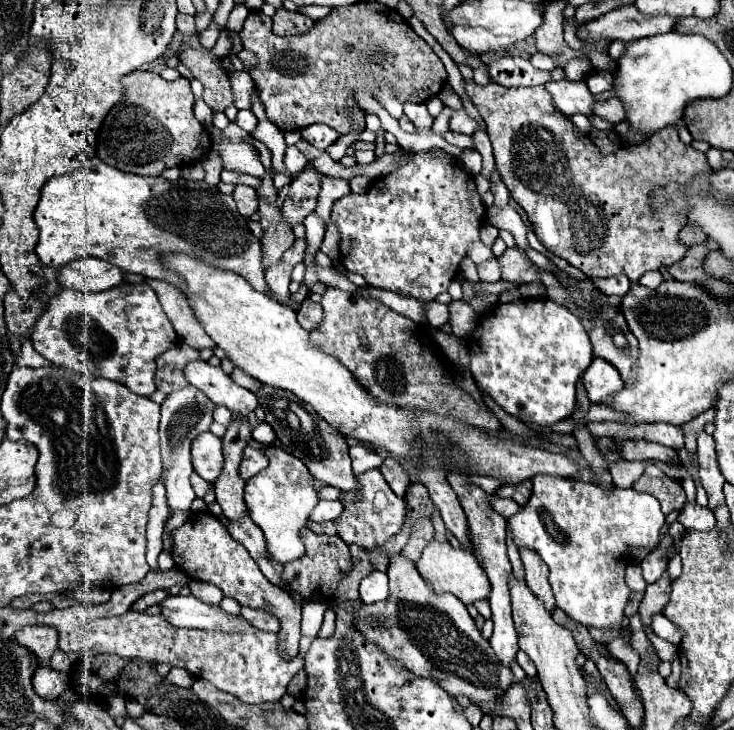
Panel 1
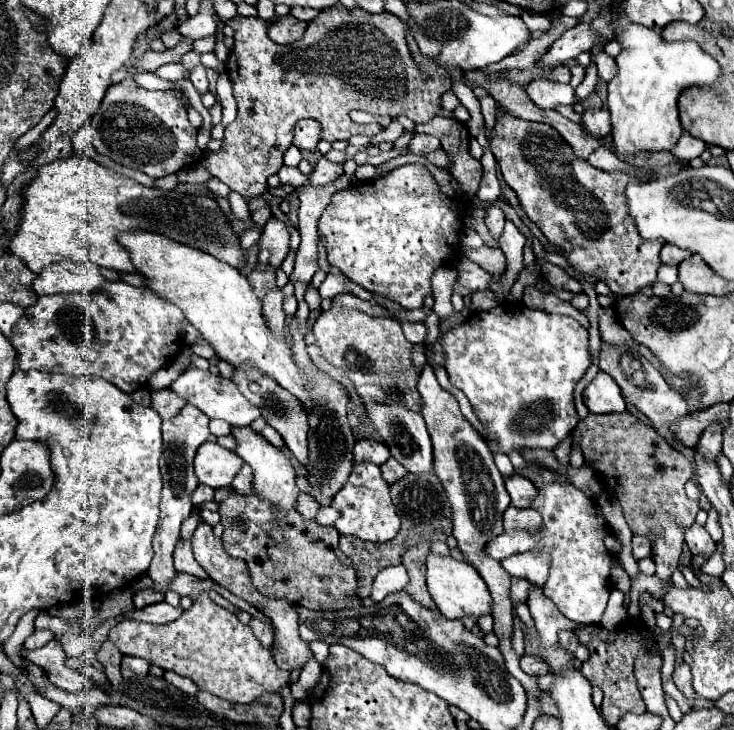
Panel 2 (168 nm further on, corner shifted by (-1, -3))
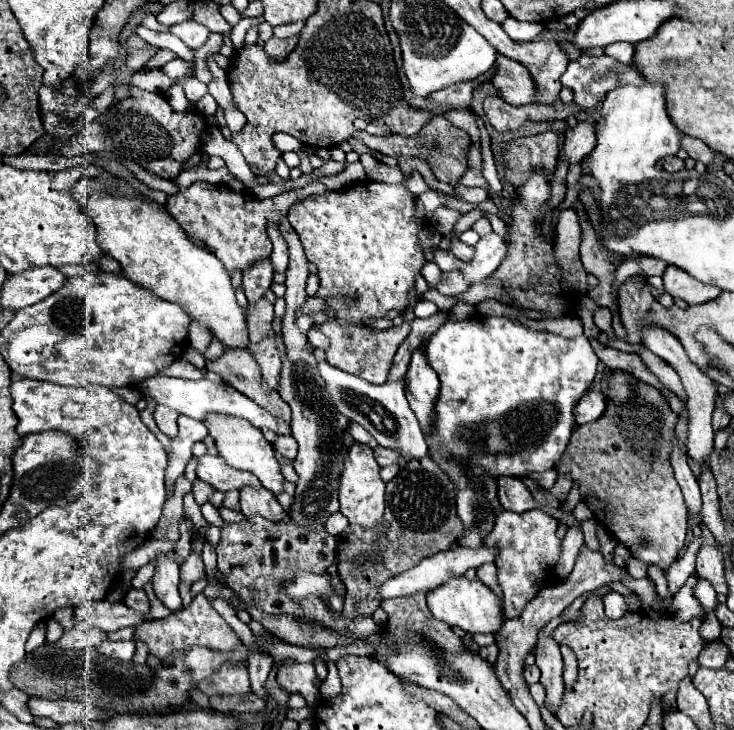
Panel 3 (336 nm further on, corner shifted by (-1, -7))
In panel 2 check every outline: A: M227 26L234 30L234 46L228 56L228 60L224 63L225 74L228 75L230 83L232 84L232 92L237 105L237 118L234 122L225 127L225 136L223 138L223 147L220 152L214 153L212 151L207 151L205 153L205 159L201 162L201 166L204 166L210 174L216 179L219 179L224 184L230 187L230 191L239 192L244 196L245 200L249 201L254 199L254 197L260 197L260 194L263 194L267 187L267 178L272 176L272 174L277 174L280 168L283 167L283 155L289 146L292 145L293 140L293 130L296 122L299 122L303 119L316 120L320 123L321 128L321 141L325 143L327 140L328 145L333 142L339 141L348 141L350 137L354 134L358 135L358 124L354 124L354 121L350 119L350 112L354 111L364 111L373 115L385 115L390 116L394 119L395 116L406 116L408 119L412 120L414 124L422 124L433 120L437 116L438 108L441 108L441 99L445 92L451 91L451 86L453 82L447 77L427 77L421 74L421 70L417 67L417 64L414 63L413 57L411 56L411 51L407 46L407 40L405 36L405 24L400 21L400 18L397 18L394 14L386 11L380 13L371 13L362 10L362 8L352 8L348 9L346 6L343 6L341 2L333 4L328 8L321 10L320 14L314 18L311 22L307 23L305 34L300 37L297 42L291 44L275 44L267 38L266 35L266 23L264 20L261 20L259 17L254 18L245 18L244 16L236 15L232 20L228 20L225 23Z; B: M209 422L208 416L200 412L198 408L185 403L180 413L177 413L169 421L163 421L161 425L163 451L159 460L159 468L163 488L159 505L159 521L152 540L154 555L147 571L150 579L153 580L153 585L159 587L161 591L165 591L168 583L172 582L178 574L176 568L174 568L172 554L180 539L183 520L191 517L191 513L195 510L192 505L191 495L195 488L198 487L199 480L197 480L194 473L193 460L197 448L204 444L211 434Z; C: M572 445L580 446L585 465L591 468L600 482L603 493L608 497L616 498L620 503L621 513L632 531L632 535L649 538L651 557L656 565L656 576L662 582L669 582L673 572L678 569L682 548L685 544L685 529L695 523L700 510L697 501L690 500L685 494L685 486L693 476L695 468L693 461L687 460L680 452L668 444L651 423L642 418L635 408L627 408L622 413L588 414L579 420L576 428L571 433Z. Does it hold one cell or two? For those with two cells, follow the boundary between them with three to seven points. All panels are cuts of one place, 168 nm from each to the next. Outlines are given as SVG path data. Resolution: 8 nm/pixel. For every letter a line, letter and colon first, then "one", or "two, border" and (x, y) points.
A: one
B: one
C: one

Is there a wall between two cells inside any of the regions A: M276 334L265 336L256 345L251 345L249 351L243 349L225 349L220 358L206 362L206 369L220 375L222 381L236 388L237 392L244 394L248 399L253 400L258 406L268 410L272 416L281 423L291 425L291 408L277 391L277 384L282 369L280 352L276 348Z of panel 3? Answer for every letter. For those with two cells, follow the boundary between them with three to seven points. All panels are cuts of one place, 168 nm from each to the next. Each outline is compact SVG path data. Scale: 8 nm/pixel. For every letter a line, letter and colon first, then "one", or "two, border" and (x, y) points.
A: two, border (250, 350), (251, 355), (260, 368), (263, 380), (269, 387), (276, 390)

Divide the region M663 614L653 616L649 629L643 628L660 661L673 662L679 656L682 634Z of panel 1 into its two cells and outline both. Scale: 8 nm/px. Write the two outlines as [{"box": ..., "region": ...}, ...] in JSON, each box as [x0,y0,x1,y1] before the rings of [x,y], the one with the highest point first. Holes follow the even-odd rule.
[{"box":[650,614,682,646],"region":[[[663,614],[653,616],[652,625],[650,629],[653,630],[653,633],[657,637],[669,641],[673,645],[678,646],[681,644],[682,634],[677,627],[675,627],[667,617],[664,617]]]},{"box":[643,627,679,663],"region":[[[644,627],[643,629],[647,635],[647,638],[649,639],[650,644],[652,645],[652,648],[657,651],[657,658],[659,658],[660,661],[667,661],[672,663],[675,659],[677,659],[679,656],[678,646],[657,637],[657,635],[655,635],[653,630],[650,628],[647,629]]]}]

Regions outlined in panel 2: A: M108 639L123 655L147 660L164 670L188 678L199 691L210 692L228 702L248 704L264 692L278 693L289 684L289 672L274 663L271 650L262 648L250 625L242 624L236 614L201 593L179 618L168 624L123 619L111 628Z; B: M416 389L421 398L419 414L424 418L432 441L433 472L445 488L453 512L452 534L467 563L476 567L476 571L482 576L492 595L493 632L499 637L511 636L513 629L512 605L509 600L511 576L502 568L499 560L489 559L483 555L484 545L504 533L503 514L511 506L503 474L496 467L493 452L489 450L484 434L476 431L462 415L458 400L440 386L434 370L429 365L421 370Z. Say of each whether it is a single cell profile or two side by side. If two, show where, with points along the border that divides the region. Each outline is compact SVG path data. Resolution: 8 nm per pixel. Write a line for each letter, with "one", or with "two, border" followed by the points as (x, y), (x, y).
A: one
B: one

